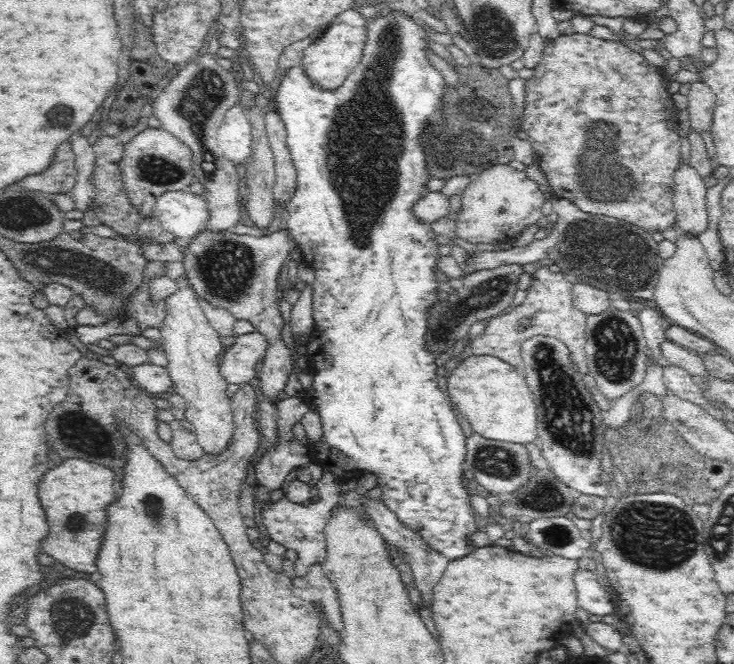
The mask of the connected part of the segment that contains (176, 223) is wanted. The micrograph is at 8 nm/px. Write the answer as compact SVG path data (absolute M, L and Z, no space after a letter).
M186 190L162 192L152 208L154 218L180 241L207 227L208 209L203 196Z

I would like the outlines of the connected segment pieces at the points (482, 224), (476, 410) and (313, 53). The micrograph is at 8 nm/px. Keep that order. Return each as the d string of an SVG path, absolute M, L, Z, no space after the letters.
M508 164L490 165L482 172L467 177L458 211L455 234L468 242L493 243L496 240L513 241L519 233L531 224L537 224L543 216L544 194L538 184L522 170Z
M466 354L468 358L464 358L446 378L449 402L470 422L472 432L484 438L524 445L534 443L535 400L521 370L494 356Z
M355 9L344 10L332 19L323 32L304 50L304 58L299 68L302 68L306 78L324 90L338 88L350 70L360 62L362 46L366 40L364 17Z

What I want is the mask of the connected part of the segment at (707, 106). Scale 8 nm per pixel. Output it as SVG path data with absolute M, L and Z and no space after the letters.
M699 79L690 82L690 92L687 96L692 130L698 133L708 132L712 124L712 110L714 110L716 95L703 80Z

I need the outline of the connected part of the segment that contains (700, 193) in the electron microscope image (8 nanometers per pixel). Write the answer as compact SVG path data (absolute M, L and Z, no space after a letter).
M683 162L674 172L673 179L675 226L691 235L700 235L708 228L704 179L694 167Z

